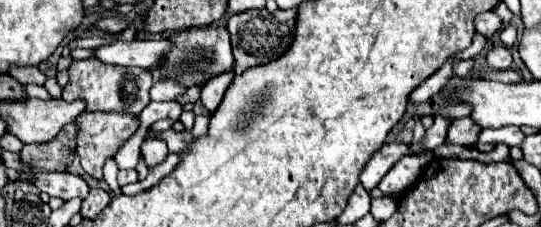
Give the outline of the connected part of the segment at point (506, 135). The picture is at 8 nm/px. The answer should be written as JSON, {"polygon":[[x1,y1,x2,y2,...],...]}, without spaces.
{"polygon":[[503,126,501,130,481,130,477,142,479,144,489,144,489,142,505,142,507,146,521,146,525,140,525,134,517,126]]}

